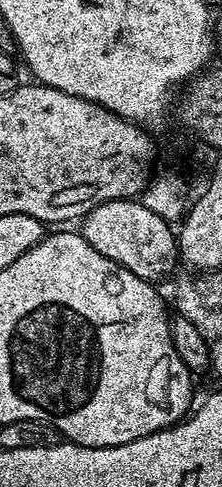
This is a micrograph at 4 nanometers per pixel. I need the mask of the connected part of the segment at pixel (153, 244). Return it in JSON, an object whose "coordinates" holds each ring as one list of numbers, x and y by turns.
{"coordinates":[[113,198,91,205,86,212,80,227,82,237,108,260,128,268,128,272,147,280,159,280,168,277,174,265,179,265,175,227,146,208,140,200]]}

